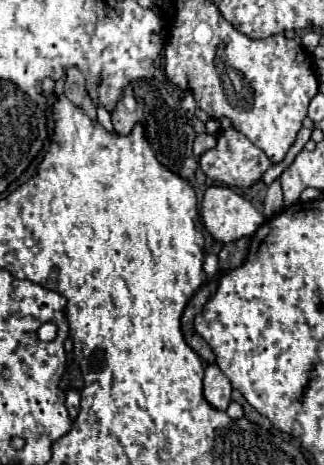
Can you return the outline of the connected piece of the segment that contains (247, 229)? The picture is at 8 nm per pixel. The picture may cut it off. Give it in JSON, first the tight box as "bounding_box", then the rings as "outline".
{"bounding_box":[201,187,265,243],"outline":[[[209,187],[201,203],[201,219],[207,231],[221,243],[251,237],[265,217],[229,187]]]}

